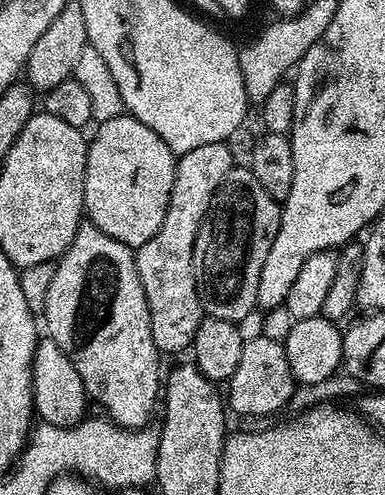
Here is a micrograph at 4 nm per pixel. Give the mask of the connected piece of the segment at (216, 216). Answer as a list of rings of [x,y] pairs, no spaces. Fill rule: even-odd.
[[[232,167],[230,174],[221,182],[217,194],[213,194],[213,202],[201,222],[201,230],[197,230],[197,242],[193,246],[195,285],[206,315],[242,322],[245,314],[256,311],[257,282],[261,282],[261,266],[265,266],[269,246],[273,246],[273,238],[277,238],[280,211],[280,201],[265,194],[261,182],[253,178],[250,167]]]

